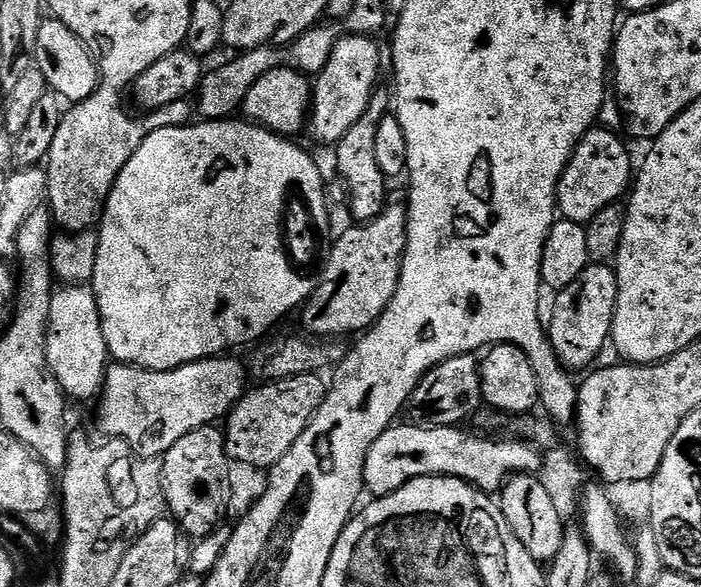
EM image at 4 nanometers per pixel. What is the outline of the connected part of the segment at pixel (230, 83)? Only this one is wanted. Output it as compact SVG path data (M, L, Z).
M316 24L303 32L298 39L287 46L269 46L267 48L250 48L239 53L237 60L229 64L220 64L217 68L209 67L200 86L194 93L196 99L196 112L200 120L226 120L235 117L244 107L246 90L275 68L292 68L308 76L317 76L325 68L330 54L340 37L340 30L334 26Z

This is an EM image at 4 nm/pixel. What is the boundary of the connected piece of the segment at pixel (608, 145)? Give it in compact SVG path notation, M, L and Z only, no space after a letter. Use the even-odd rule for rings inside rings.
M593 126L572 151L556 191L556 207L563 219L586 226L598 210L606 210L606 206L617 203L629 191L634 180L634 164L632 168L632 156L616 135L603 126Z

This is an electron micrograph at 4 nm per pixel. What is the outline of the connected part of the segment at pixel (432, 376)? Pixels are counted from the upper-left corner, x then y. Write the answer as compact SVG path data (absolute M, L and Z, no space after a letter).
M475 355L450 358L438 366L434 366L418 382L418 386L412 391L412 397L406 405L406 416L411 423L418 428L455 428L463 425L464 419L475 417L481 411L484 404L482 394L482 378L480 377L480 360Z

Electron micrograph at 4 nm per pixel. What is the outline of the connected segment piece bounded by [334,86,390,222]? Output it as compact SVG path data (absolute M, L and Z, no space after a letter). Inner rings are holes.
M384 86L377 87L376 92L370 98L370 106L350 130L334 146L336 152L336 168L340 171L339 179L347 187L347 202L349 210L352 212L353 221L367 222L378 218L382 210L389 203L386 177L382 170L378 170L378 157L374 155L374 141L378 135L378 122L389 115L390 112L390 92Z

